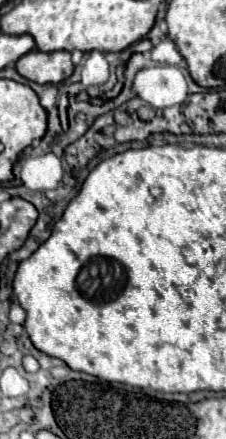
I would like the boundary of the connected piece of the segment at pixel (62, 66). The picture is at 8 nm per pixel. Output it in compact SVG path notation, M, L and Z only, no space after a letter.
M34 49L16 61L16 71L28 81L34 81L40 85L50 85L50 83L58 85L72 75L74 65L70 61L68 51L42 53Z

